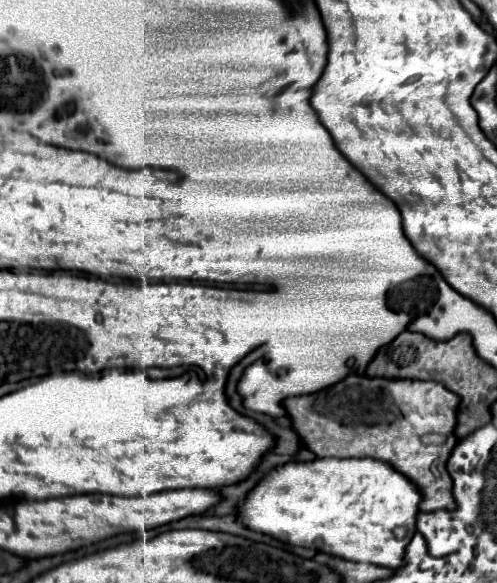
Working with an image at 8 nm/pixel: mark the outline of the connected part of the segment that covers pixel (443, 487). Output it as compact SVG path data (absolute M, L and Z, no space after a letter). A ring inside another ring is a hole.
M348 375L346 379L342 379L332 387L326 387L318 393L292 397L286 399L284 403L296 409L302 407L302 417L314 417L314 419L320 417L320 423L328 425L324 427L324 453L326 453L326 435L330 435L330 439L334 437L334 453L332 453L332 443L328 443L330 447L328 457L336 457L336 433L338 433L338 459L372 457L384 461L402 475L406 475L412 483L416 483L422 495L420 511L438 511L438 509L452 511L456 503L452 497L452 479L446 471L446 461L450 457L452 447L456 445L454 425L456 425L458 401L460 399L454 393L450 393L448 389L444 389L440 383L434 381ZM316 405L330 405L330 423L328 423L328 409L320 409ZM426 433L442 435L444 443L422 445L420 437Z

